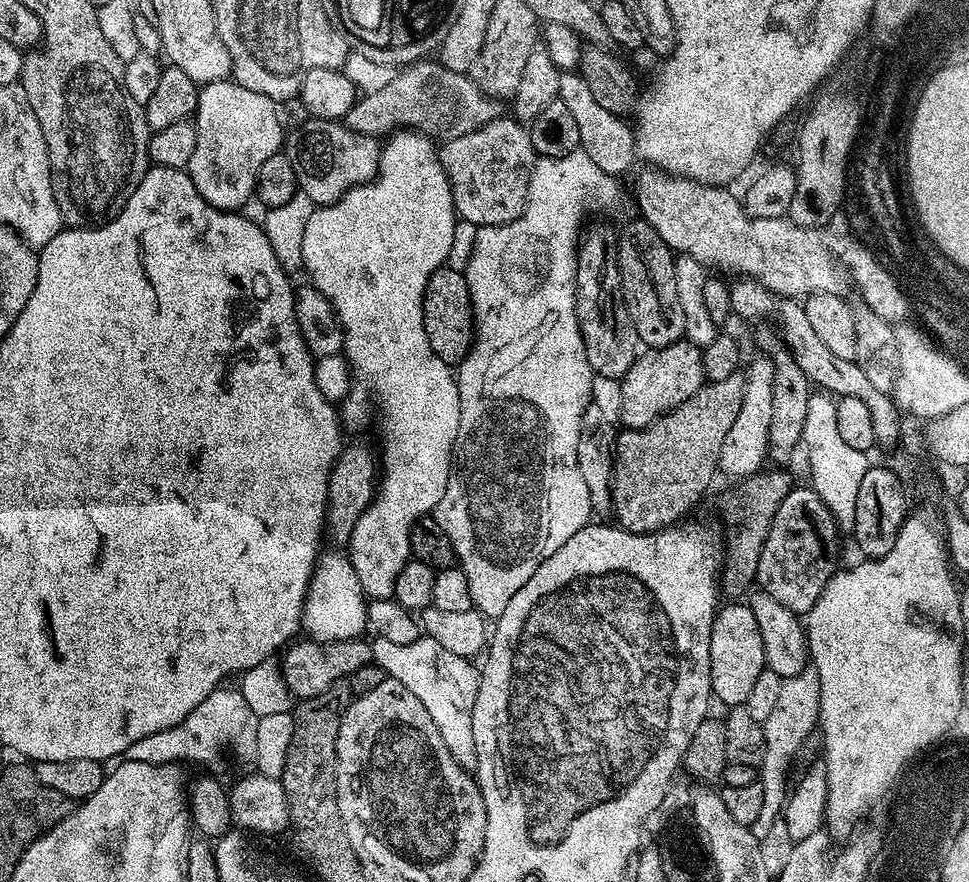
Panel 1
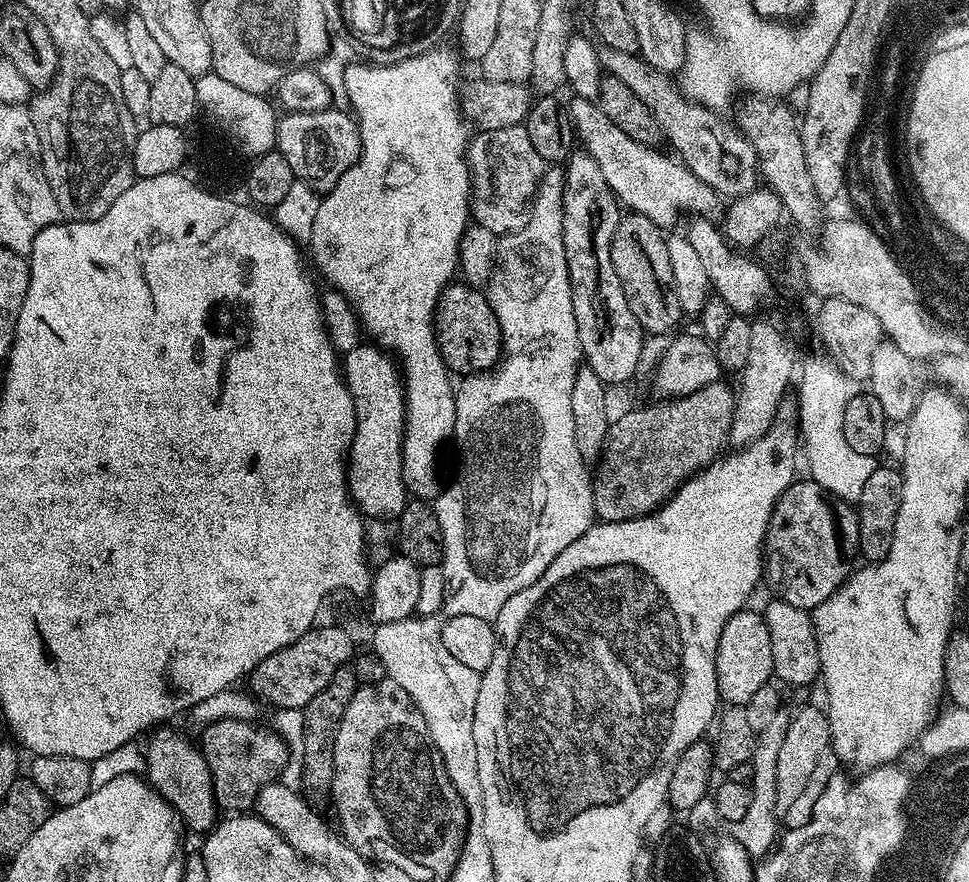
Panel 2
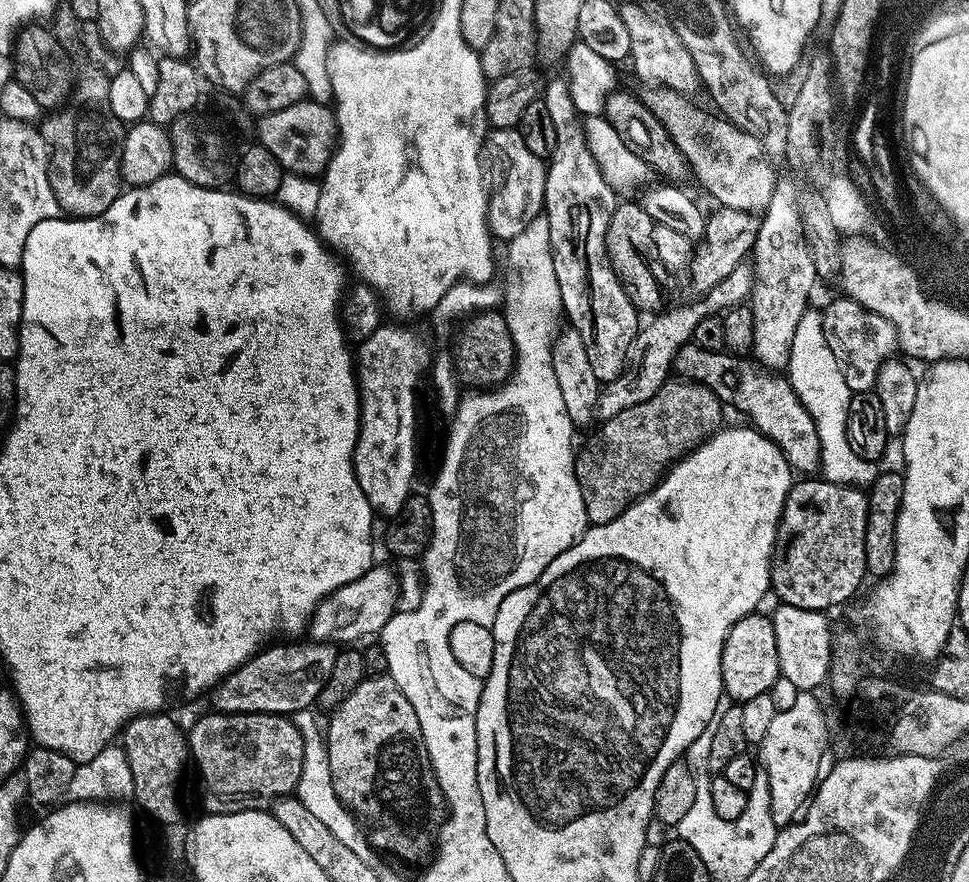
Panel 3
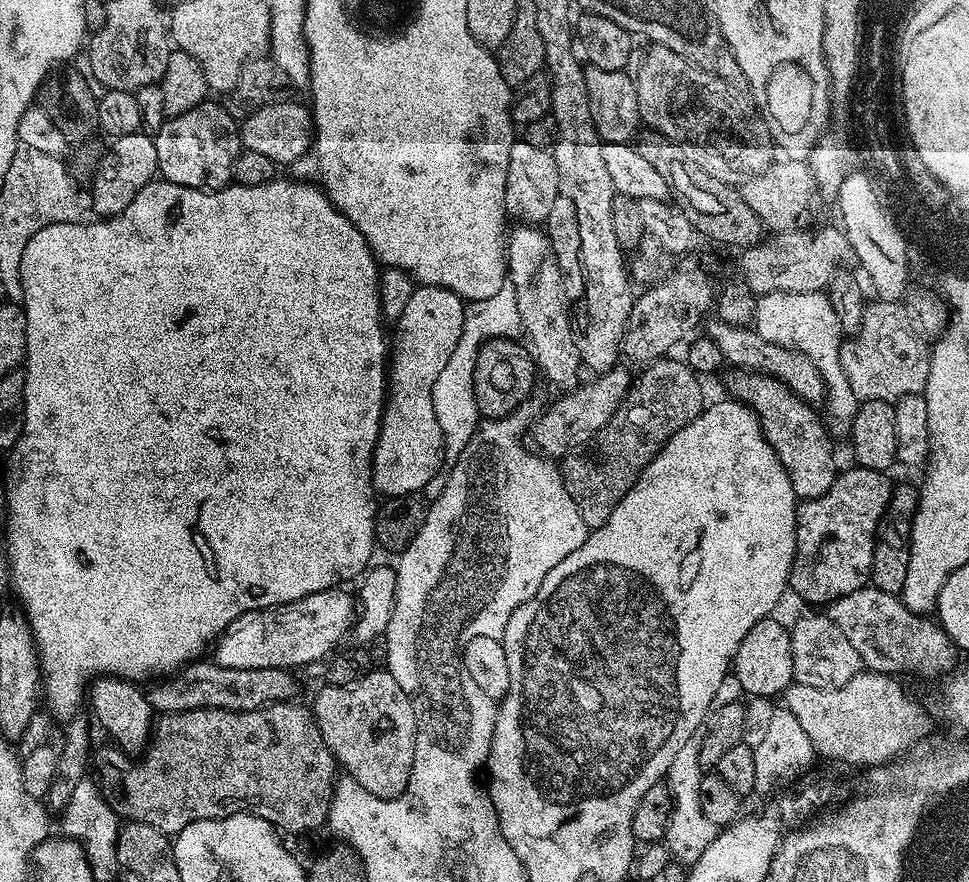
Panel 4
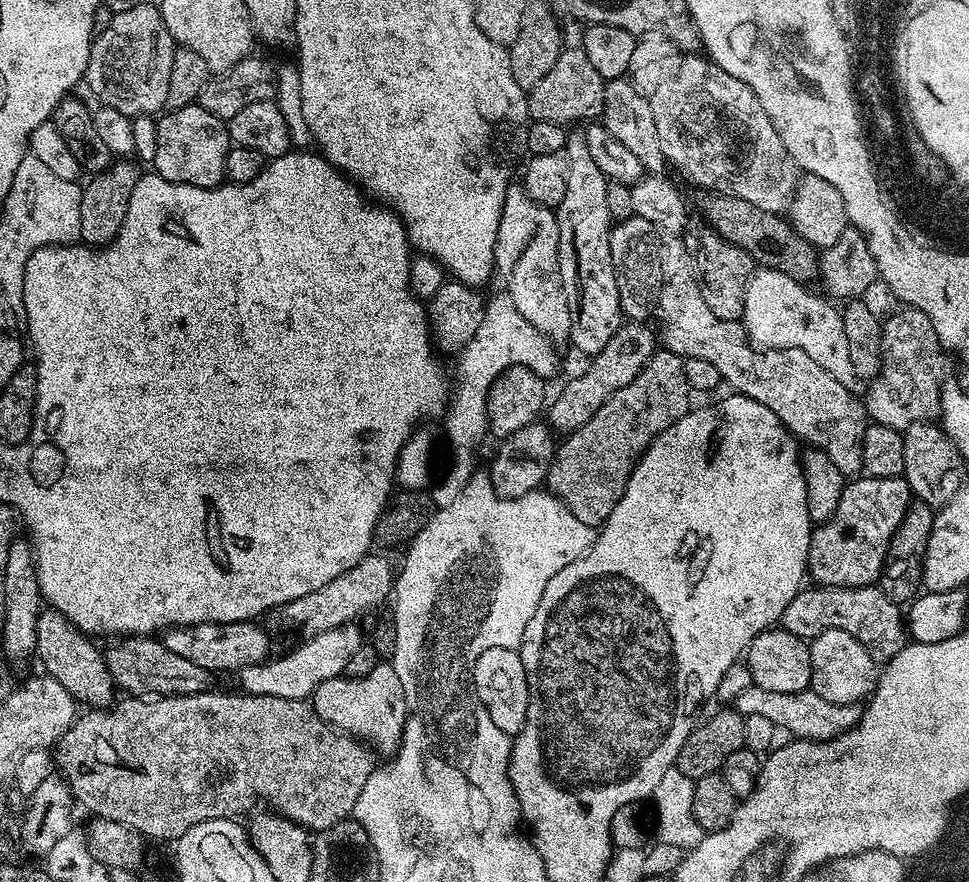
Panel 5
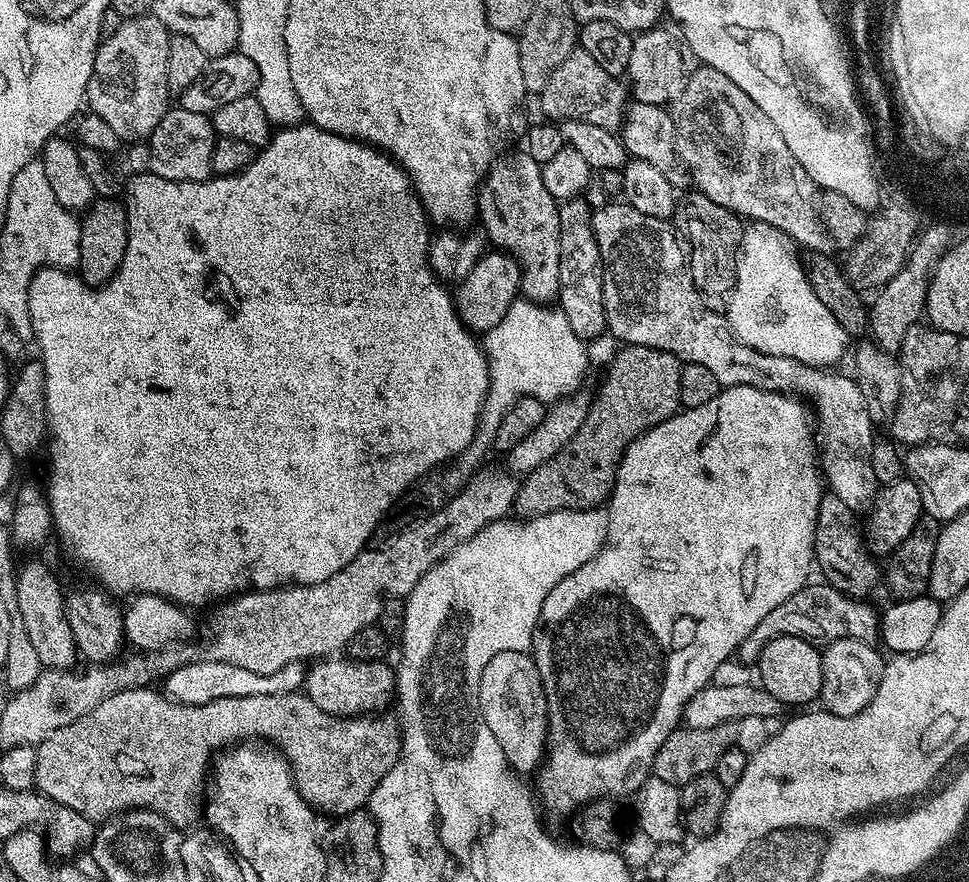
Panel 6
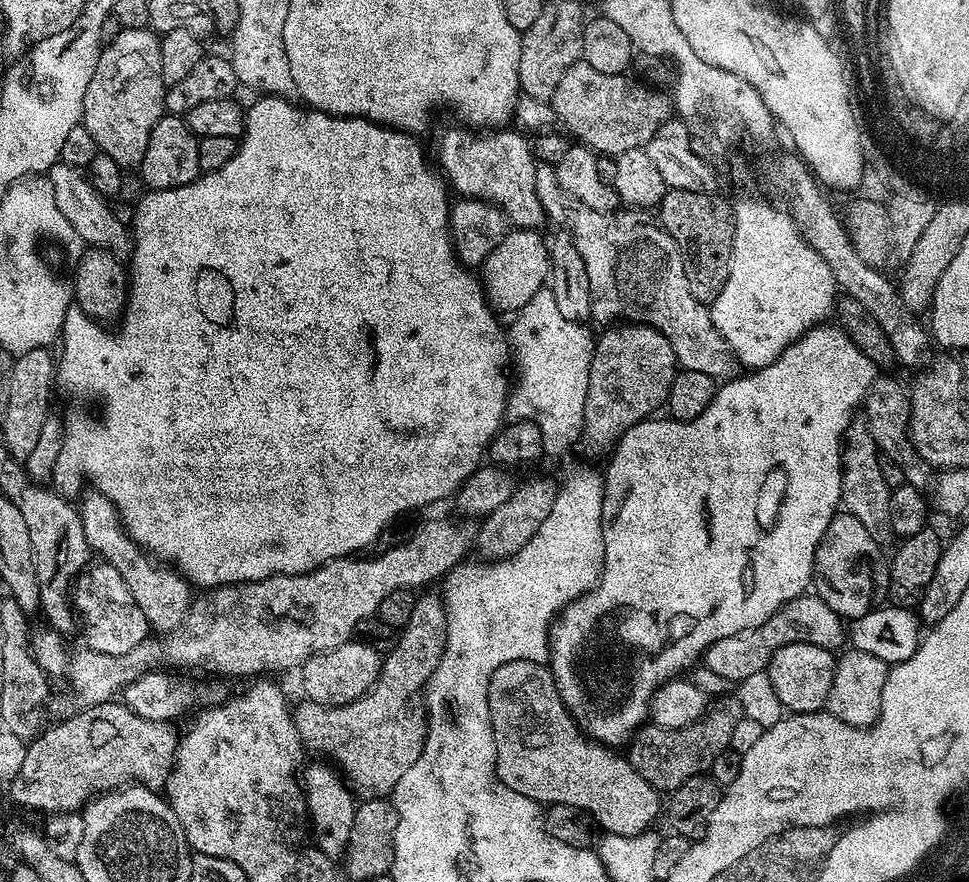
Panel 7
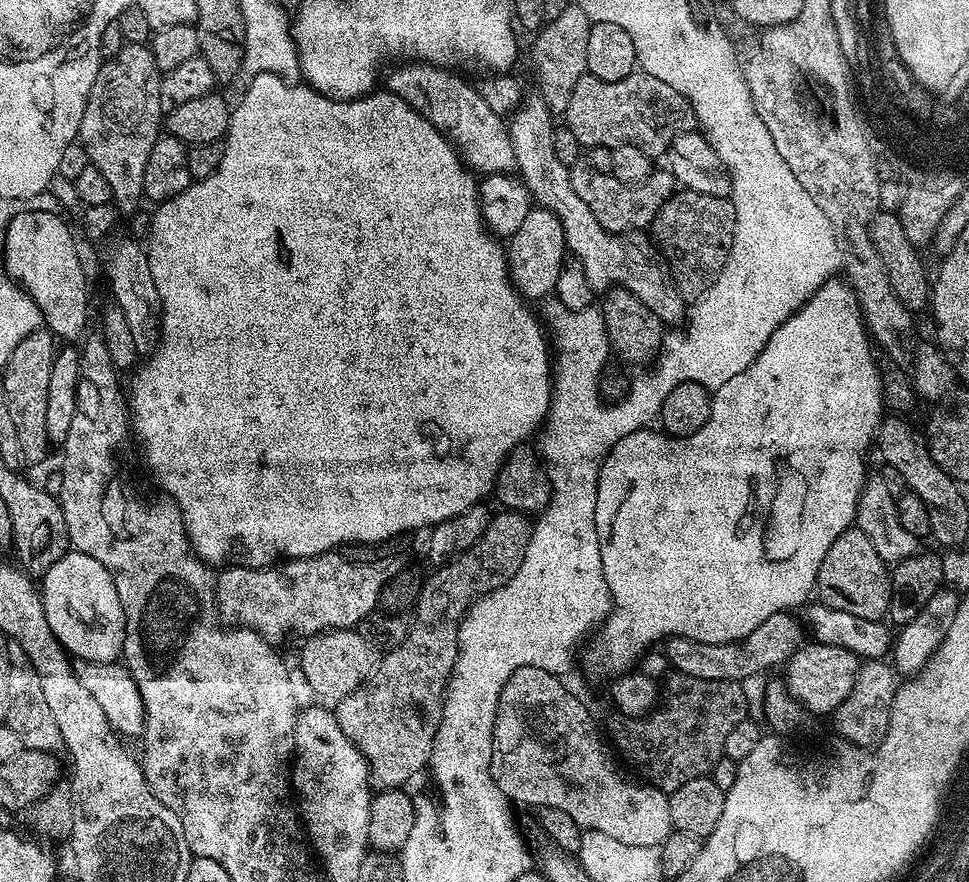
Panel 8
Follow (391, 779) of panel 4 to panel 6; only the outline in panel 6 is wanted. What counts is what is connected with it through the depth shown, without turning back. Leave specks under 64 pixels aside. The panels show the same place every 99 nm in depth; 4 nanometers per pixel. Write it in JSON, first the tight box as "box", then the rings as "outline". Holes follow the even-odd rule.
{"box":[303,658,396,716],"outline":[[[320,658],[307,669],[306,679],[303,691],[322,710],[331,716],[362,716],[365,714],[376,714],[388,703],[393,703],[394,693],[396,691],[396,674],[393,665],[384,660],[375,660],[374,662],[358,662],[347,658]]]}

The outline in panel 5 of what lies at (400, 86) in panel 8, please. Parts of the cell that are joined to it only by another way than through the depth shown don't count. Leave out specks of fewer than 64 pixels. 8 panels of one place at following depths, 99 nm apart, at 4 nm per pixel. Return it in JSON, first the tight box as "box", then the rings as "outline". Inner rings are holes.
{"box":[494,187,574,346],"outline":[[[509,187],[501,204],[498,238],[494,242],[495,271],[504,279],[503,291],[514,300],[523,318],[556,346],[569,343],[574,315],[573,305],[568,305],[568,296],[564,293],[560,247],[562,241],[555,211],[534,202],[523,187]]]}

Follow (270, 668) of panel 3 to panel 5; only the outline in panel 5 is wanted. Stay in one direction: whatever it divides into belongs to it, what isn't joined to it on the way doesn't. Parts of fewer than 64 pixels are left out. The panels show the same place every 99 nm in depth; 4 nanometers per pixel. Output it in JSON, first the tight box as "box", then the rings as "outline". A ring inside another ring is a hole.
{"box":[103,636,210,698],"outline":[[[126,636],[111,641],[109,648],[103,649],[104,662],[112,675],[117,689],[125,688],[125,693],[136,698],[155,698],[158,696],[189,696],[209,691],[210,673],[202,666],[181,658],[171,650],[166,650],[163,641],[147,636]]]}

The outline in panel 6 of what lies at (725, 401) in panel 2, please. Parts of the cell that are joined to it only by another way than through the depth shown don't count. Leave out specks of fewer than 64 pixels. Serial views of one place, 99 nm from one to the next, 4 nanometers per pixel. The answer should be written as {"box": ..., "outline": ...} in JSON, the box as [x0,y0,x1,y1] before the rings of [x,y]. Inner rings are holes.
{"box":[514,344,682,517],"outline":[[[630,344],[612,360],[604,385],[591,397],[578,434],[542,466],[519,481],[514,501],[517,517],[545,516],[561,510],[601,507],[611,497],[624,451],[646,430],[681,411],[678,378],[682,361],[666,350]]]}

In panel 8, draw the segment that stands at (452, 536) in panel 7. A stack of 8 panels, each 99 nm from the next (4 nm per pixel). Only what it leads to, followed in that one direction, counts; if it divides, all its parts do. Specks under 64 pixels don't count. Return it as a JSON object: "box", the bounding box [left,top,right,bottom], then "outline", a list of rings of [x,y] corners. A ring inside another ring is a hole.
{"box":[216,550,401,642],"outline":[[[336,550],[266,568],[228,566],[216,576],[216,607],[229,625],[254,630],[269,642],[277,642],[291,632],[307,638],[325,630],[355,629],[366,614],[377,611],[382,586],[401,567],[396,558],[350,562]]]}

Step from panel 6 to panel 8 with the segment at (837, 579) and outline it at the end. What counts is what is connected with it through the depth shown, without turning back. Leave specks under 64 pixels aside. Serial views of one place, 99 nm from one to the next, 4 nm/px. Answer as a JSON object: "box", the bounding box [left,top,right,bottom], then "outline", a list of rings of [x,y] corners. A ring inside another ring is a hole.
{"box":[815,526,892,621],"outline":[[[853,526],[838,534],[838,538],[834,538],[834,546],[826,550],[826,558],[822,558],[822,566],[818,570],[815,591],[818,596],[820,592],[819,599],[826,607],[854,614],[855,617],[883,621],[888,615],[892,593],[890,568],[878,550],[874,550],[870,538]]]}

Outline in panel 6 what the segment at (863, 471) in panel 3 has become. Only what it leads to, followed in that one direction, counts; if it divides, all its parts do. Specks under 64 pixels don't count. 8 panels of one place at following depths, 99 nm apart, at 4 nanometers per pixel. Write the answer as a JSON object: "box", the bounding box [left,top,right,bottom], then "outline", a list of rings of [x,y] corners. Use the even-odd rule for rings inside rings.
{"box":[726,223,850,370],"outline":[[[749,223],[742,232],[736,282],[726,300],[726,319],[732,335],[754,350],[767,356],[794,358],[803,364],[828,370],[843,358],[844,351],[849,351],[850,337],[842,326],[838,326],[838,318],[826,310],[825,304],[810,286],[801,257],[796,257],[796,252],[797,245],[782,230],[769,224]]]}

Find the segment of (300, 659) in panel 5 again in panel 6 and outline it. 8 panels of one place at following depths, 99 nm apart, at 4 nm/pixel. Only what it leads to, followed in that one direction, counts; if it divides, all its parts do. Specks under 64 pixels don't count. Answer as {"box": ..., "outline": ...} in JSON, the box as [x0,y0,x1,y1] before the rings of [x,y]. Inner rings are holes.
{"box":[162,660,306,706],"outline":[[[192,660],[176,668],[162,681],[163,691],[171,700],[186,706],[206,706],[206,702],[218,702],[218,698],[254,698],[254,694],[286,694],[303,689],[306,679],[306,668],[297,662],[290,666],[282,666],[282,670],[274,670],[274,674],[254,674],[254,670],[246,670],[243,666],[230,666],[230,662],[217,660]]]}

